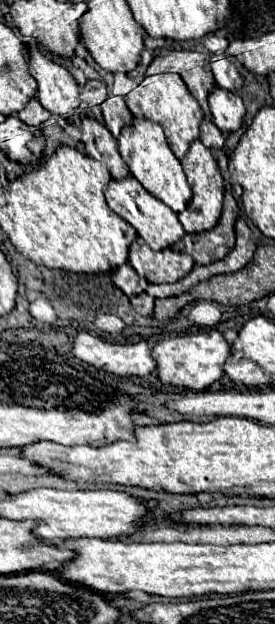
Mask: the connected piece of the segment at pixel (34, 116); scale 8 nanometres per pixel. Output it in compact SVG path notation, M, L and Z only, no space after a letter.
M33 97L33 99L29 99L29 103L25 105L25 109L19 111L17 117L19 117L23 123L27 123L27 125L39 127L43 121L47 121L47 119L51 117L51 113L49 113L47 109L43 109L41 103Z

